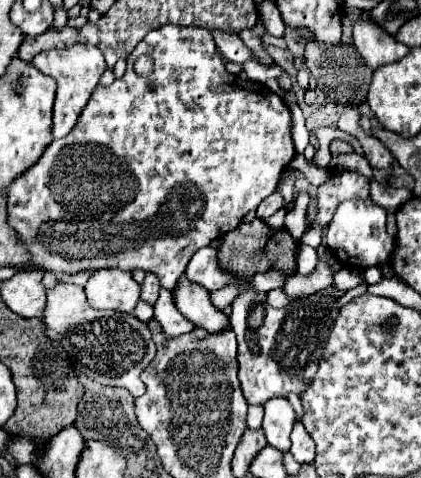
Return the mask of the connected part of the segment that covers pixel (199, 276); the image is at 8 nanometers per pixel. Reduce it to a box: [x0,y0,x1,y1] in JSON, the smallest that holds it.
[185,247,249,291]

